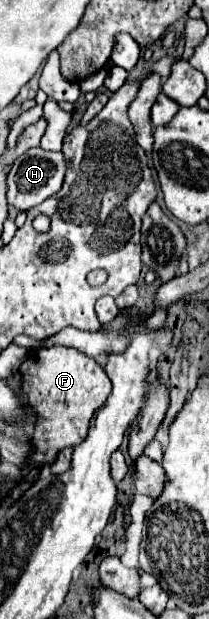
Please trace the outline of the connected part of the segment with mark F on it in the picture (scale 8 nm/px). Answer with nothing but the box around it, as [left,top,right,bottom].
[21,345,111,469]

